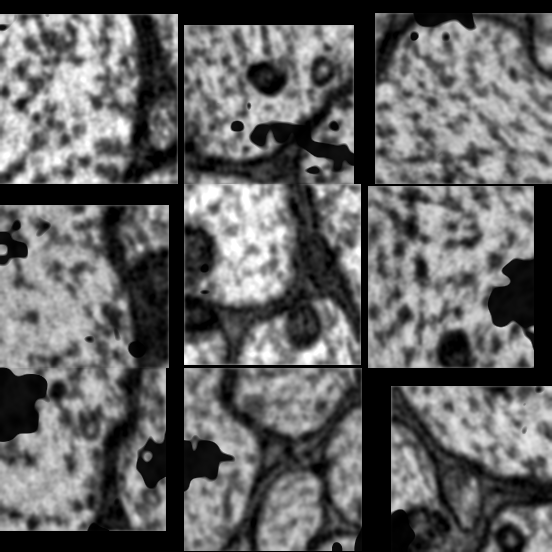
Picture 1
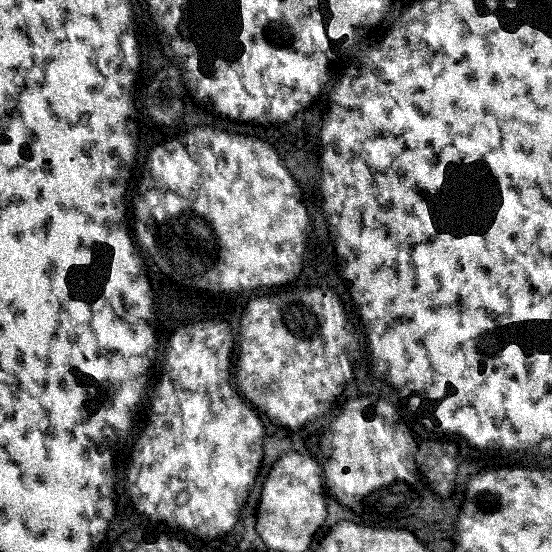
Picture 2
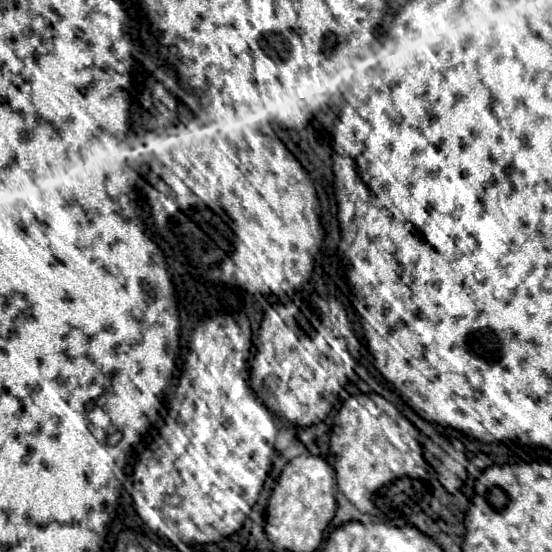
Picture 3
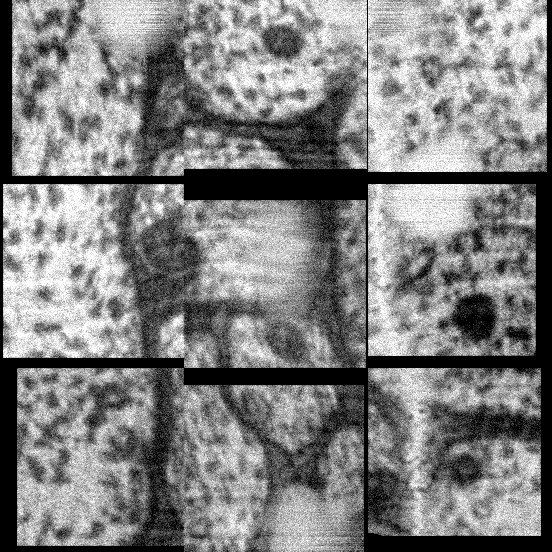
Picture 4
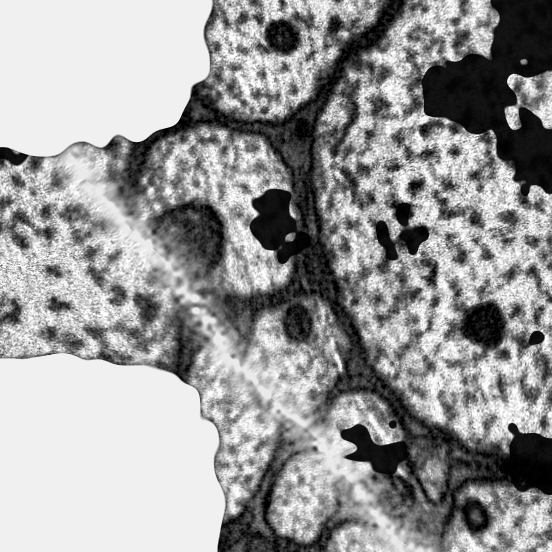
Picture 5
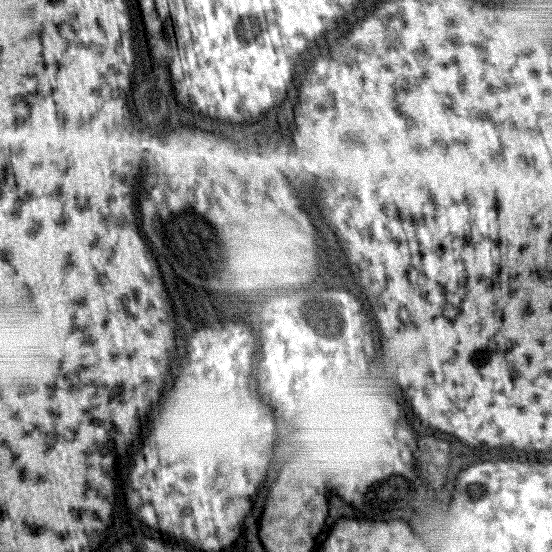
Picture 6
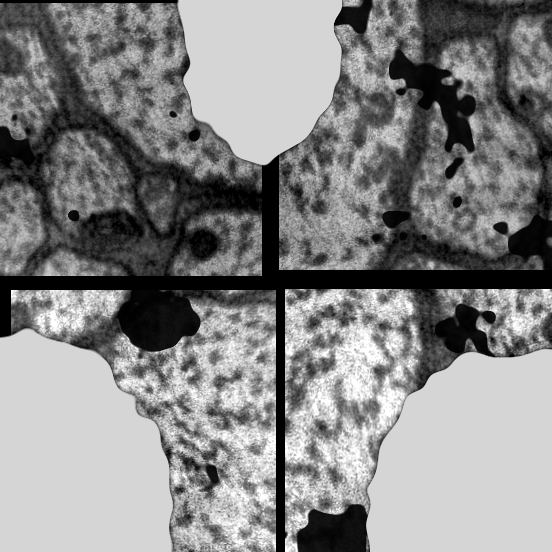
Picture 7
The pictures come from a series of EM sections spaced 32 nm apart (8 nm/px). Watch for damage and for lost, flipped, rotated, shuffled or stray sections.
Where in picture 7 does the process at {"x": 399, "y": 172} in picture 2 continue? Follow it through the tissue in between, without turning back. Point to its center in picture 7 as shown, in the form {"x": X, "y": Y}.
{"x": 213, "y": 505}

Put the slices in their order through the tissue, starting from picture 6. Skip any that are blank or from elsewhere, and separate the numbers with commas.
6, 2, 7, 4, 5, 3, 1

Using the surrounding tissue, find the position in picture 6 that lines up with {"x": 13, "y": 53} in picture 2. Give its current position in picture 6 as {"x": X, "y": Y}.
{"x": 26, "y": 59}

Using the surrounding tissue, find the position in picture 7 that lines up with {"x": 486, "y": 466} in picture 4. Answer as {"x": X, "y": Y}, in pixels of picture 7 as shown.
{"x": 223, "y": 243}

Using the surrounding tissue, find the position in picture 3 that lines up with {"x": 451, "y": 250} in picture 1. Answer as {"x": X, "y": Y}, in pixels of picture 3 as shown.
{"x": 459, "y": 259}

